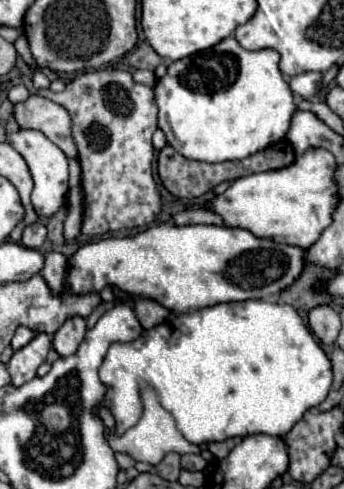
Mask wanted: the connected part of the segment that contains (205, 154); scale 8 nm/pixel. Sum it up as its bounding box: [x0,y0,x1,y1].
[156,35,296,163]

